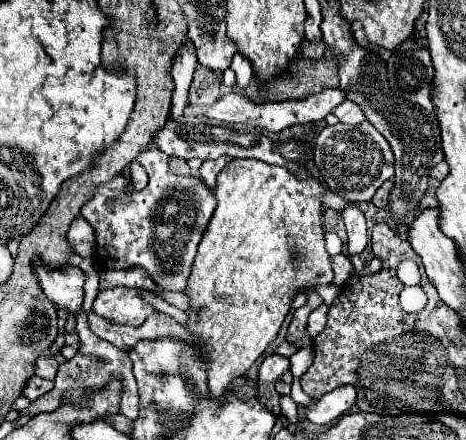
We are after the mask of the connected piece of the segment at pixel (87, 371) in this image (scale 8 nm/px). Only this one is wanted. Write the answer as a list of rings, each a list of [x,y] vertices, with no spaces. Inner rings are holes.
[[[79,310],[75,318],[77,318],[77,334],[79,334],[79,340],[81,340],[79,352],[59,368],[57,378],[55,378],[55,388],[53,388],[51,392],[47,392],[45,396],[41,396],[39,400],[31,402],[31,404],[29,404],[25,410],[21,410],[19,414],[21,414],[21,416],[37,416],[39,412],[53,412],[55,408],[59,408],[63,392],[67,392],[67,398],[75,398],[75,396],[81,396],[83,390],[103,388],[103,384],[111,382],[111,378],[119,378],[119,380],[123,380],[121,414],[127,416],[129,420],[135,420],[135,418],[137,418],[137,412],[139,412],[138,388],[133,372],[131,372],[131,360],[129,360],[127,352],[123,352],[123,350],[111,346],[109,342],[97,338],[97,336],[89,330],[87,314],[85,314],[83,310]]]

